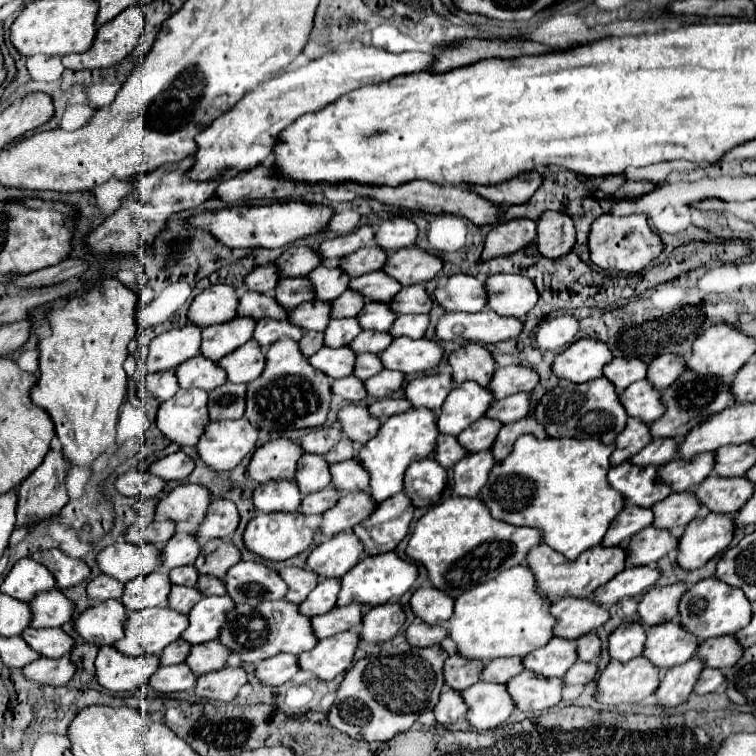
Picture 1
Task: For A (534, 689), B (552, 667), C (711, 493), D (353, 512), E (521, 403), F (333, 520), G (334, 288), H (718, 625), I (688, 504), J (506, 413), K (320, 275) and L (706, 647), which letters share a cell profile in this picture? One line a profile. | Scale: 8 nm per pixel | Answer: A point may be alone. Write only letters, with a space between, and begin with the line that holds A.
A
B
C
D F
E J
G K
H
I
L

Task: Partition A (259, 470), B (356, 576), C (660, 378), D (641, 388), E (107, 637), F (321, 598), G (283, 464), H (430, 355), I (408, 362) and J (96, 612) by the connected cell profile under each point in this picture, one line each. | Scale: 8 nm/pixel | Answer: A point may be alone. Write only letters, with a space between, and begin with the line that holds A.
A G
B
C
D
E J
F
H I

